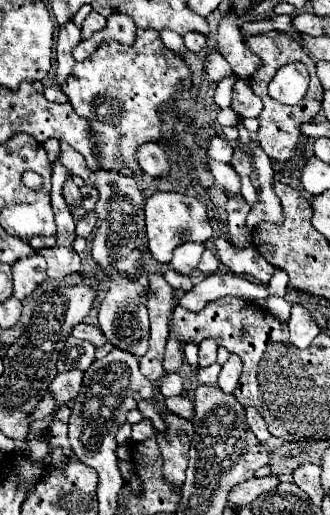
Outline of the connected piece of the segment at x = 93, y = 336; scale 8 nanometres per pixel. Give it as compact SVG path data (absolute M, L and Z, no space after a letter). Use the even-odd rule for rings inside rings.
M80 323L80 325L76 325L76 327L74 327L74 331L72 331L72 337L86 339L86 341L90 341L94 347L100 347L100 345L104 345L104 343L106 343L104 333L102 333L98 327L88 325L88 323Z

